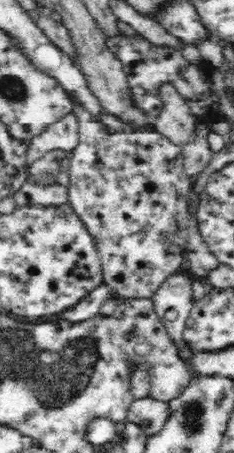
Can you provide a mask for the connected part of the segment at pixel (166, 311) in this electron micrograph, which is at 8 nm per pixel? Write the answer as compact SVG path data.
M172 273L160 283L158 290L150 298L168 336L176 345L183 364L192 362L192 351L182 338L185 320L194 301L191 284L189 275Z

